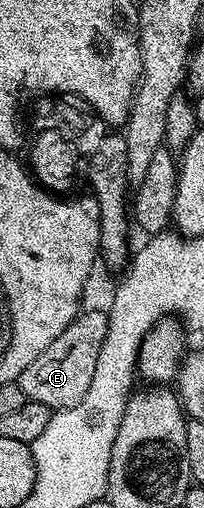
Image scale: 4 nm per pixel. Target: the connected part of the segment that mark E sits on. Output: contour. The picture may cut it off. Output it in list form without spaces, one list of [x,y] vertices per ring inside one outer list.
[[[101,309],[80,313],[73,319],[69,328],[25,368],[17,379],[26,401],[45,404],[51,411],[73,408],[85,400],[85,392],[89,392],[89,384],[93,380],[93,368],[97,368],[97,356],[101,356],[101,344],[105,344],[107,331],[107,315]]]

